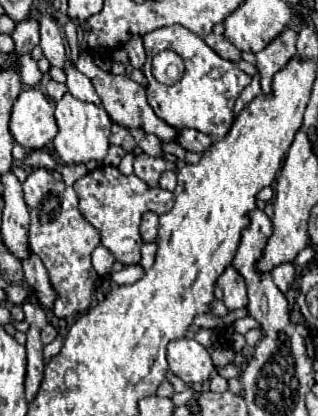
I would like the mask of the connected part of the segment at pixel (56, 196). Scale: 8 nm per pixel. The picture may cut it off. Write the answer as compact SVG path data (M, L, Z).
M35 168L23 182L23 192L31 214L29 246L45 264L53 290L57 292L53 314L57 318L69 318L87 310L97 280L97 272L91 264L91 252L101 244L99 230L87 224L87 220L81 216L75 190L65 186L61 180L55 180L47 168Z

